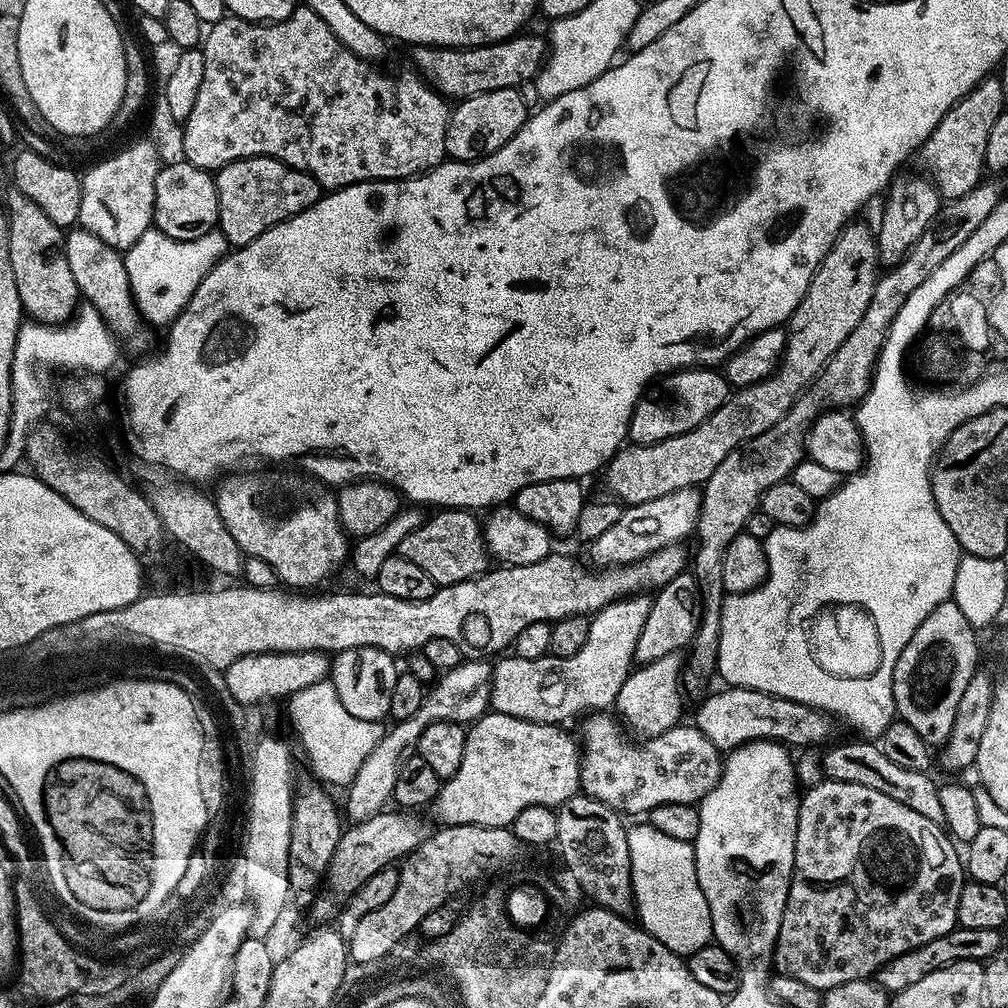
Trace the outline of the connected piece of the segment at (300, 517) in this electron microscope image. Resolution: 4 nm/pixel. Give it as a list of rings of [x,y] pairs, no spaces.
[[[280,470],[277,476],[268,476],[264,472],[233,471],[225,475],[215,485],[216,509],[226,522],[226,530],[230,530],[230,538],[238,542],[240,551],[245,556],[262,558],[262,562],[270,562],[276,571],[276,579],[281,585],[292,590],[312,590],[315,584],[320,584],[332,571],[336,564],[349,559],[350,540],[343,528],[340,527],[340,515],[336,505],[336,497],[329,485],[321,484],[307,474],[296,470]]]

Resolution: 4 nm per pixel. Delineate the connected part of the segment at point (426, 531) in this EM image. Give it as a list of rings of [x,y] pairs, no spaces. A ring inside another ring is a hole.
[[[446,508],[437,511],[436,516],[429,515],[423,524],[418,526],[406,538],[402,538],[398,555],[406,562],[414,562],[424,573],[430,574],[433,585],[443,586],[475,580],[483,572],[489,571],[490,553],[484,545],[484,534],[481,521],[475,520],[471,511],[462,508]]]

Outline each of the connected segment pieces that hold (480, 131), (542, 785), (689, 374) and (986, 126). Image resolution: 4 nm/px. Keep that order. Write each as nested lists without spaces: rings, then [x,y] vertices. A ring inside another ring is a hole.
[[[507,88],[490,90],[486,94],[471,96],[459,101],[451,109],[446,130],[446,153],[453,160],[481,160],[494,154],[523,126],[530,115],[530,107],[524,101],[523,91]]]
[[[487,711],[479,720],[467,729],[466,750],[462,754],[462,766],[458,774],[440,785],[440,792],[430,805],[433,812],[444,826],[454,824],[473,824],[487,828],[507,828],[514,818],[526,810],[526,806],[546,806],[559,809],[571,796],[577,795],[580,789],[580,766],[582,748],[563,727],[554,724],[535,724],[510,714]]]
[[[682,368],[652,381],[632,411],[627,439],[634,444],[653,444],[694,430],[730,395],[730,385],[719,371],[712,368]]]
[[[990,74],[944,115],[930,138],[919,148],[918,160],[920,156],[921,162],[928,167],[927,175],[945,201],[962,198],[962,194],[970,194],[970,190],[982,183],[980,175],[986,172],[986,141],[998,114],[1005,110],[1004,84],[996,74]]]

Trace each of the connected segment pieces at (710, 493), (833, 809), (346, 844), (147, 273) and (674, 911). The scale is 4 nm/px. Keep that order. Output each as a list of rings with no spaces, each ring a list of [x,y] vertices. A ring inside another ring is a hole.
[[[924,230],[921,238],[918,238],[901,263],[893,265],[885,271],[888,273],[881,273],[877,277],[874,294],[871,295],[870,305],[862,314],[861,321],[828,360],[823,372],[804,389],[782,419],[774,422],[770,430],[748,440],[741,448],[734,449],[724,459],[722,466],[718,466],[718,470],[714,470],[714,474],[710,474],[710,478],[702,485],[700,517],[694,533],[694,540],[697,540],[696,552],[694,548],[694,555],[690,560],[690,571],[700,587],[700,625],[687,653],[688,660],[686,656],[682,664],[682,692],[689,701],[699,702],[709,695],[713,687],[712,676],[714,680],[717,675],[720,611],[726,595],[722,582],[722,558],[726,554],[726,546],[744,531],[746,518],[750,518],[750,514],[759,509],[762,494],[770,490],[770,486],[789,479],[792,471],[805,459],[804,439],[808,437],[812,423],[823,412],[848,408],[864,399],[872,384],[881,346],[887,340],[887,332],[898,310],[902,308],[906,298],[938,268],[937,264],[932,264],[936,256],[928,256],[928,244],[932,244],[932,240],[936,240],[936,236],[928,236],[928,232]]]
[[[827,778],[821,779],[820,783],[807,789],[800,798],[792,881],[788,887],[788,901],[782,914],[780,933],[776,939],[775,967],[810,986],[818,986],[821,990],[827,990],[840,986],[844,982],[875,977],[877,970],[883,964],[898,958],[900,954],[926,946],[934,942],[934,938],[942,938],[942,934],[951,932],[957,927],[958,898],[966,883],[966,868],[962,863],[961,853],[959,856],[955,847],[957,848],[957,845],[950,842],[949,837],[937,825],[930,822],[930,818],[922,818],[922,814],[910,810],[910,806],[902,806],[902,802],[894,802],[894,798],[886,798],[886,794],[878,790],[870,790],[870,786],[858,786],[850,782],[838,782]]]
[[[385,810],[369,820],[345,827],[326,871],[326,884],[328,882],[341,898],[347,898],[353,896],[370,878],[374,878],[374,874],[403,861],[430,835],[430,828],[416,816],[419,815],[408,810]]]
[[[154,226],[149,228],[146,234],[142,234],[142,238],[138,238],[138,242],[134,242],[132,248],[127,249],[124,256],[124,265],[130,278],[130,290],[136,300],[136,308],[141,317],[152,326],[155,324],[161,324],[161,326],[171,324],[176,319],[176,315],[188,307],[190,298],[194,294],[194,290],[198,290],[202,278],[206,278],[206,274],[226,255],[229,248],[227,238],[219,230],[207,232],[193,240],[175,240],[166,234],[162,234]]]
[[[647,822],[628,828],[628,849],[632,863],[632,895],[638,923],[662,946],[672,952],[690,954],[713,939],[712,919],[698,886],[696,850],[692,844],[677,842],[654,830]]]

